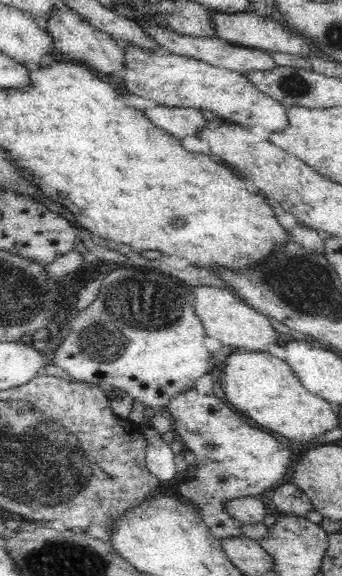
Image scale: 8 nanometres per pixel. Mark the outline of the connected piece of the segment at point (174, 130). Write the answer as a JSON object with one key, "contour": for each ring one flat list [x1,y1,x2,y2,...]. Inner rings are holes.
{"contour":[[158,105,144,109,142,112,157,128,165,130,179,140,186,137,198,137,203,130,202,126,208,121,205,120,199,109,193,107,179,108]]}

